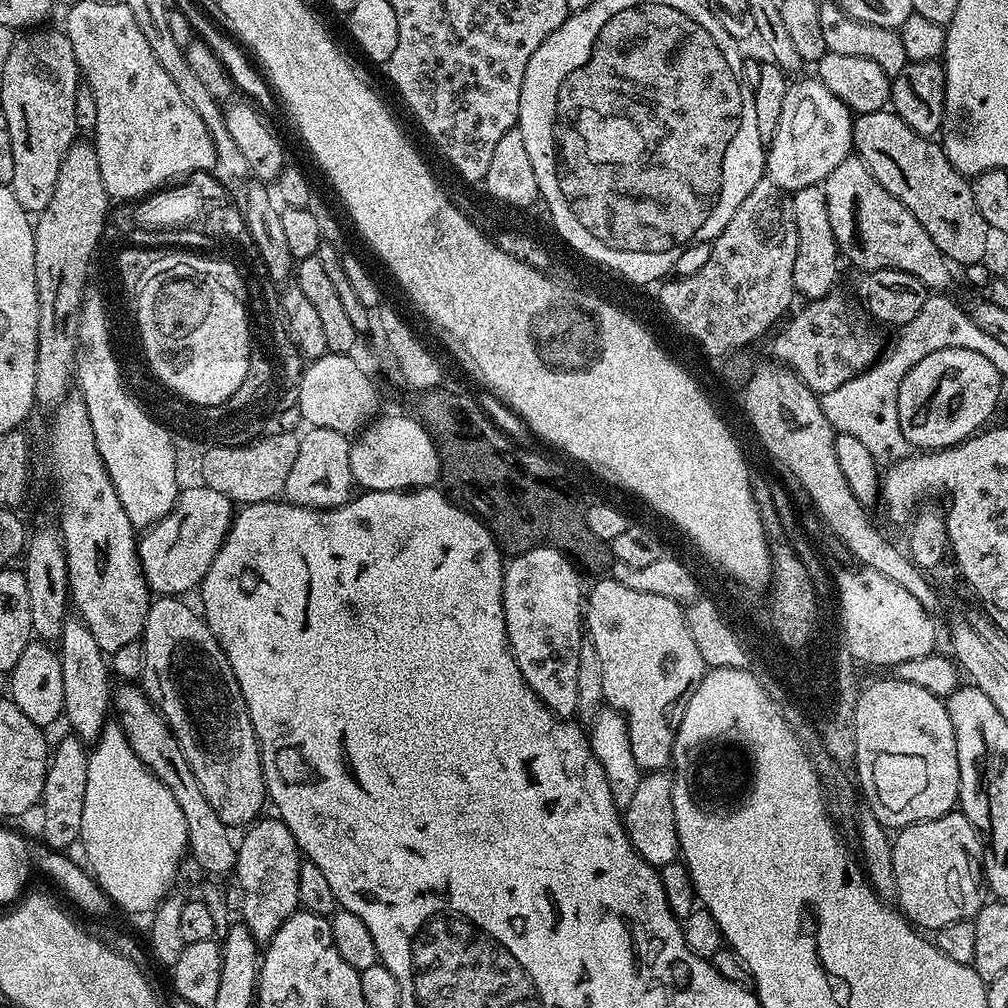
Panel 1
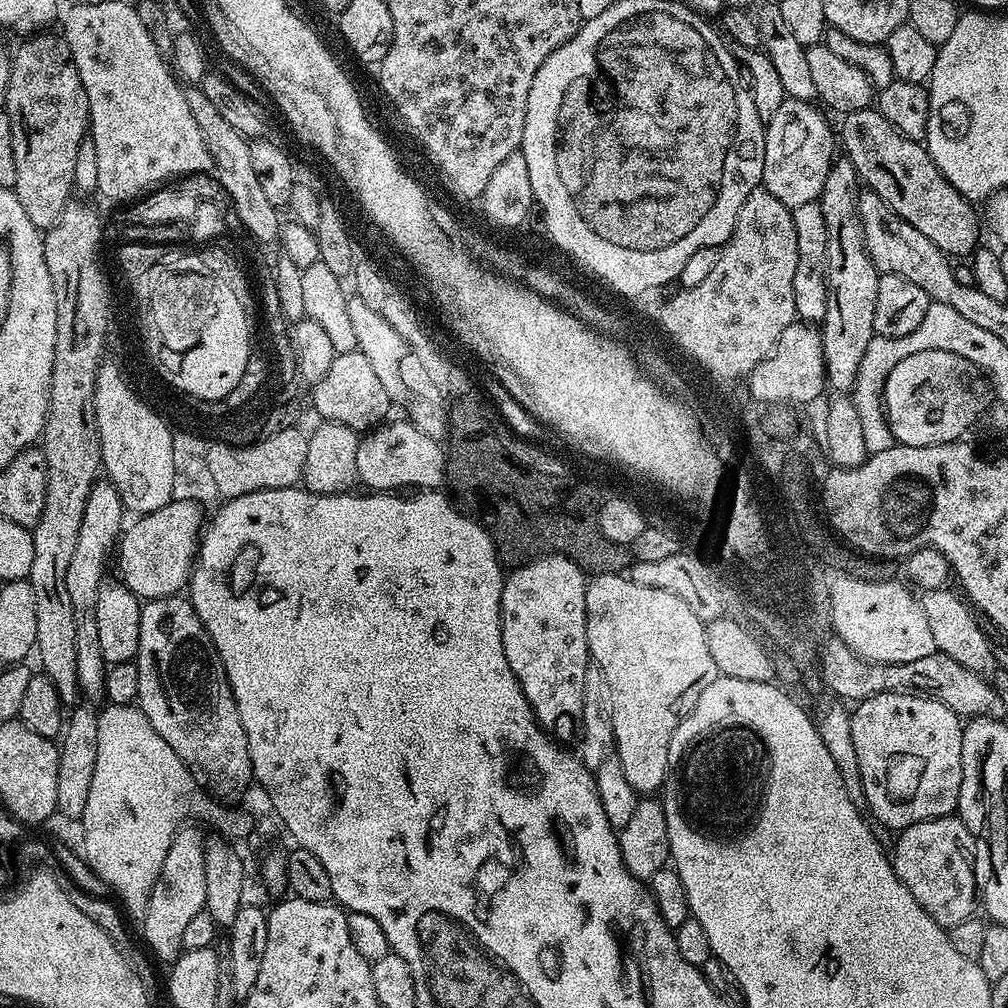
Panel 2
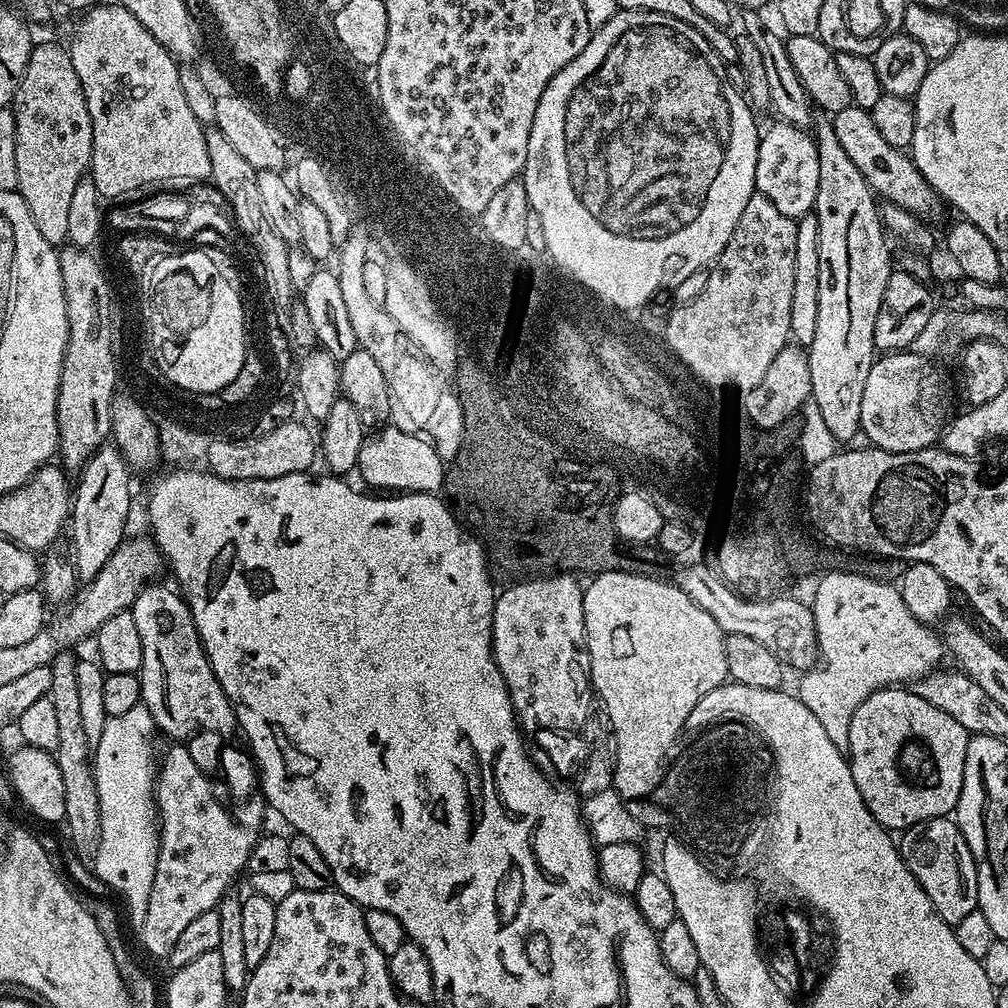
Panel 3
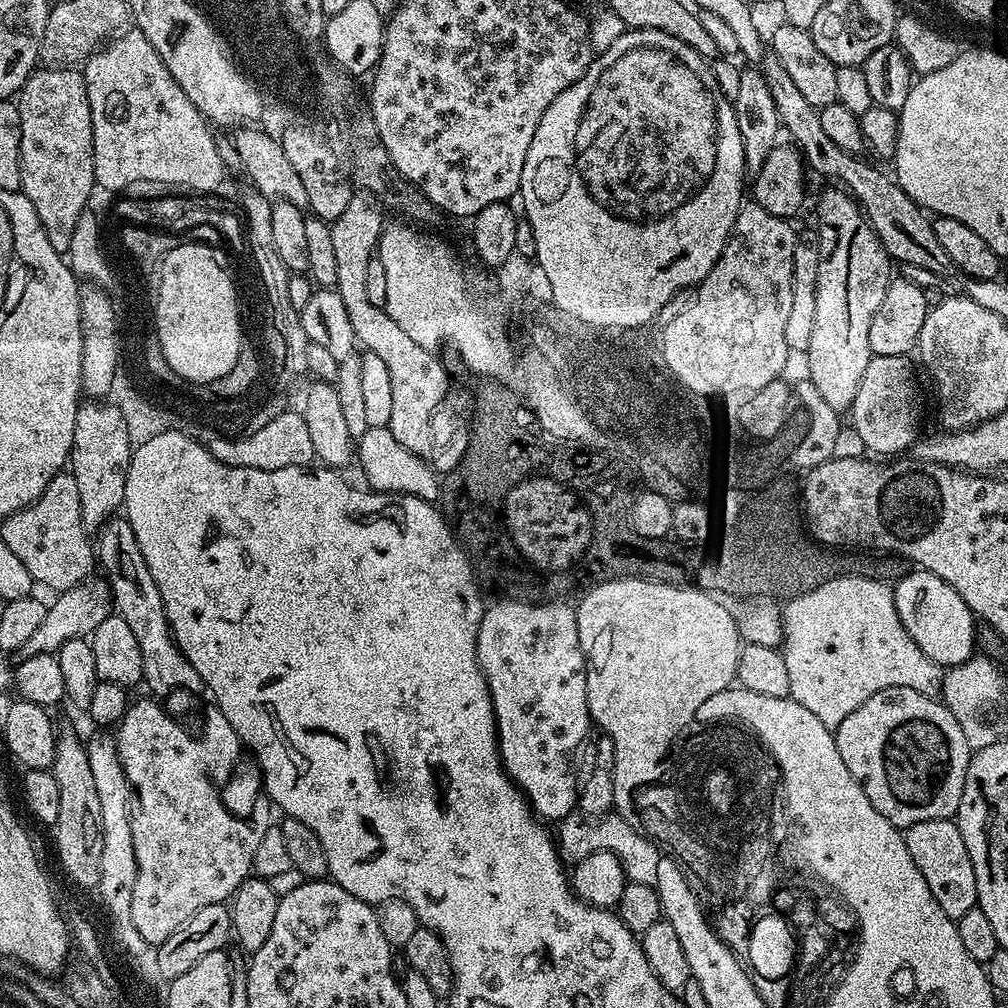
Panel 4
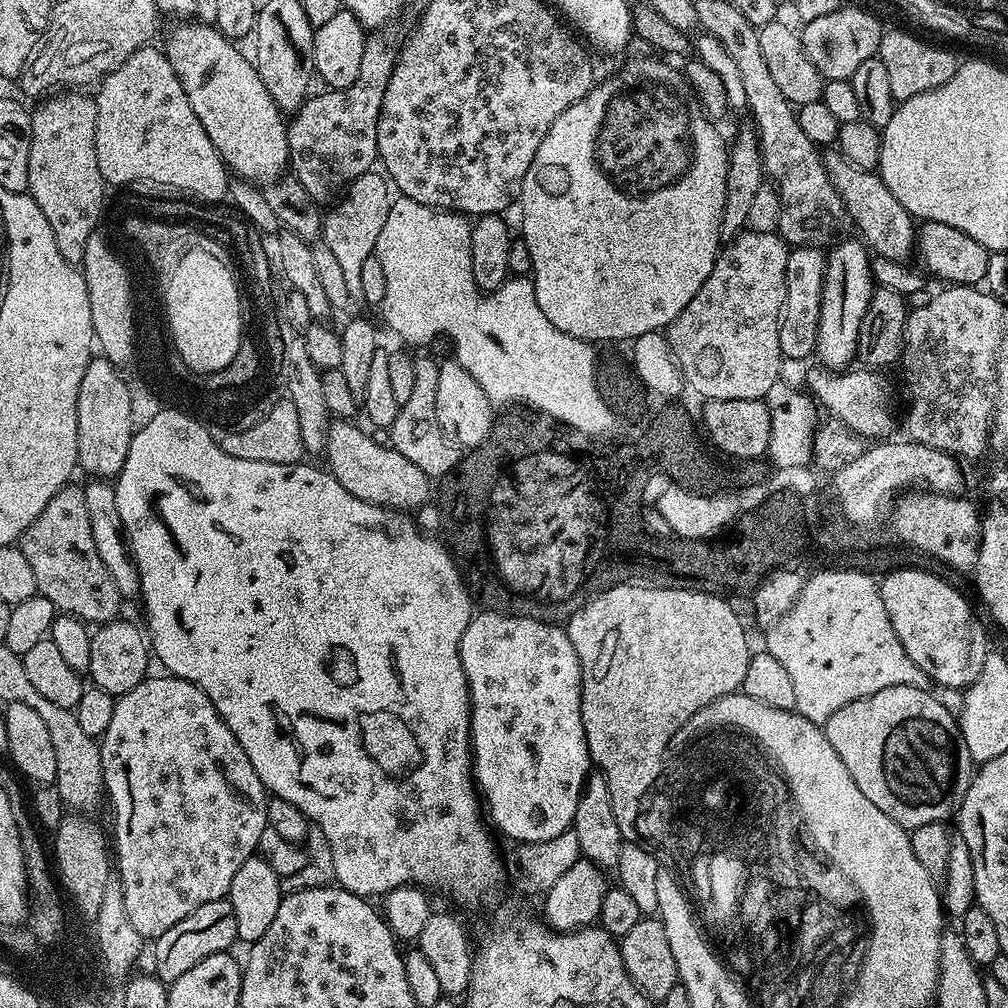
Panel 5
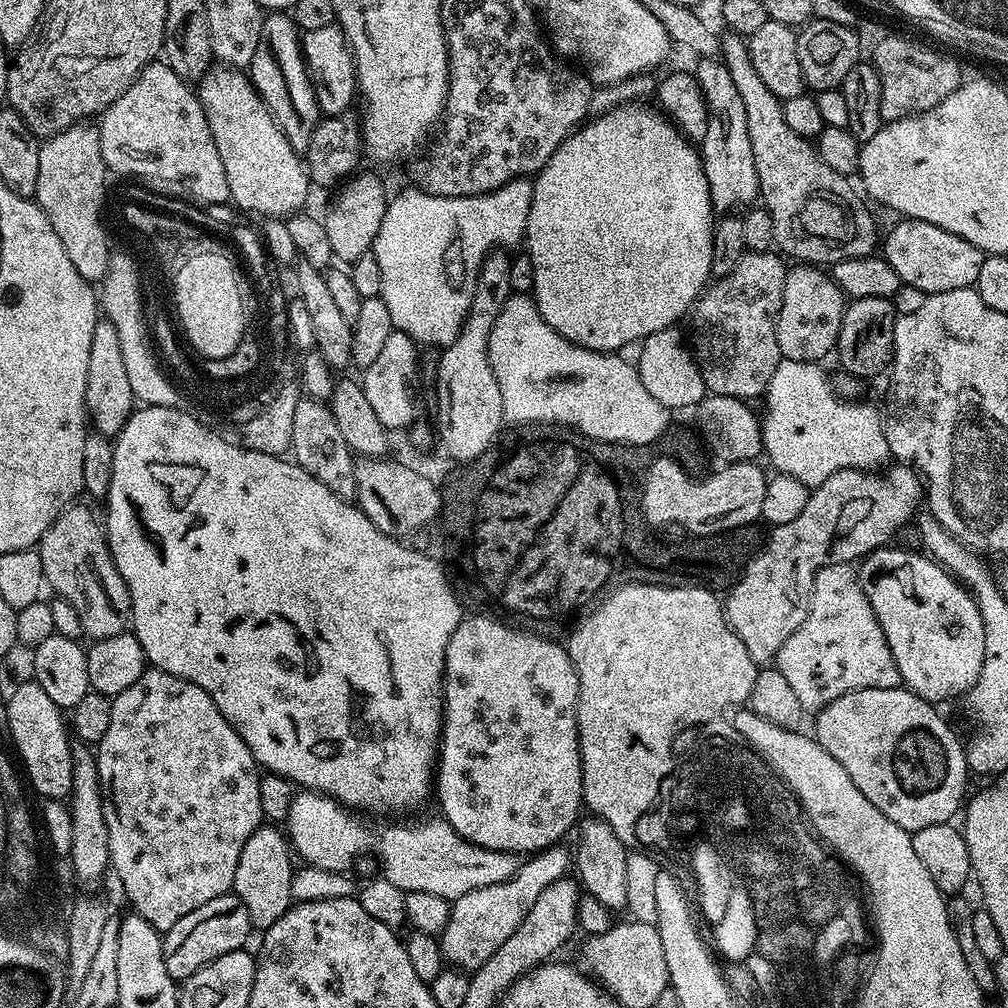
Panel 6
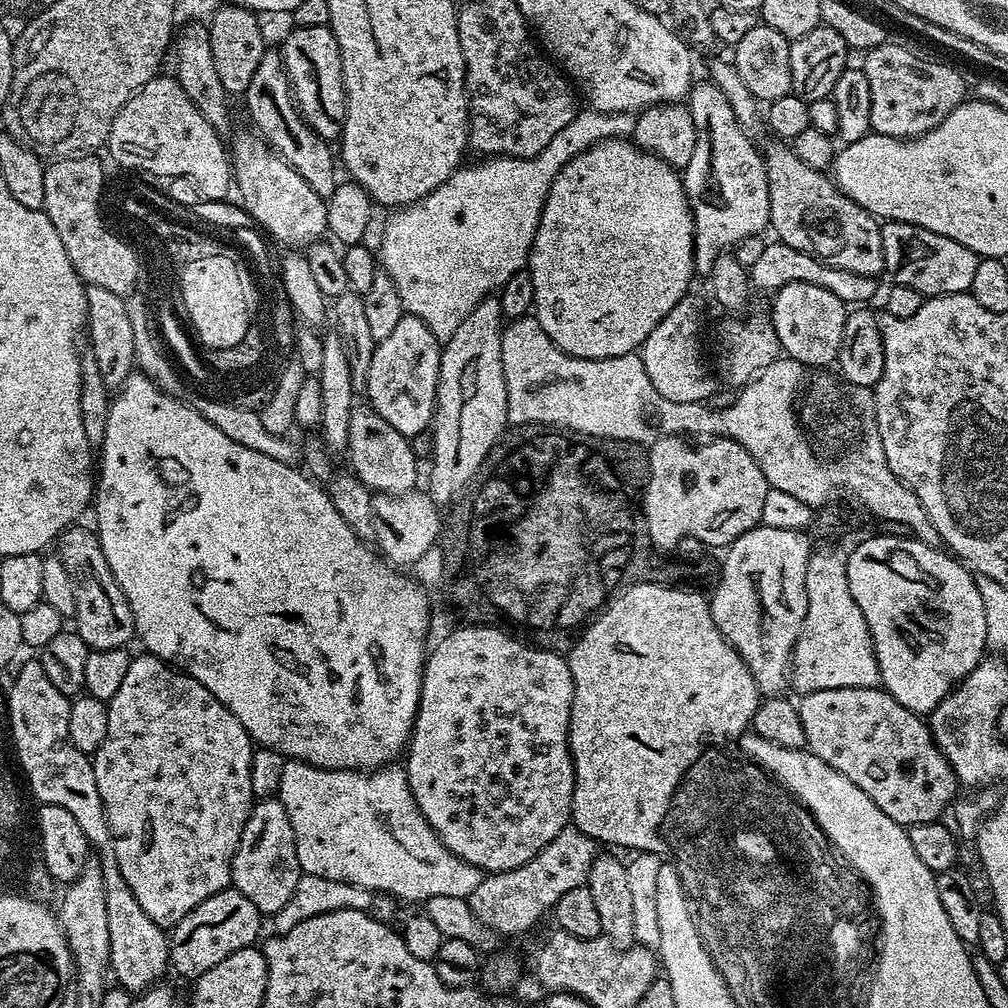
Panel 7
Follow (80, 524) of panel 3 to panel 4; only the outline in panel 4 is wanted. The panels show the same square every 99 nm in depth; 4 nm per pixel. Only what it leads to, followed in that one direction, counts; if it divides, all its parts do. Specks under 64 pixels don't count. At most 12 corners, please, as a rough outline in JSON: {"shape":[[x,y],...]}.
{"shape":[[112,402],[77,407],[70,471],[85,528],[121,511],[133,451]]}

